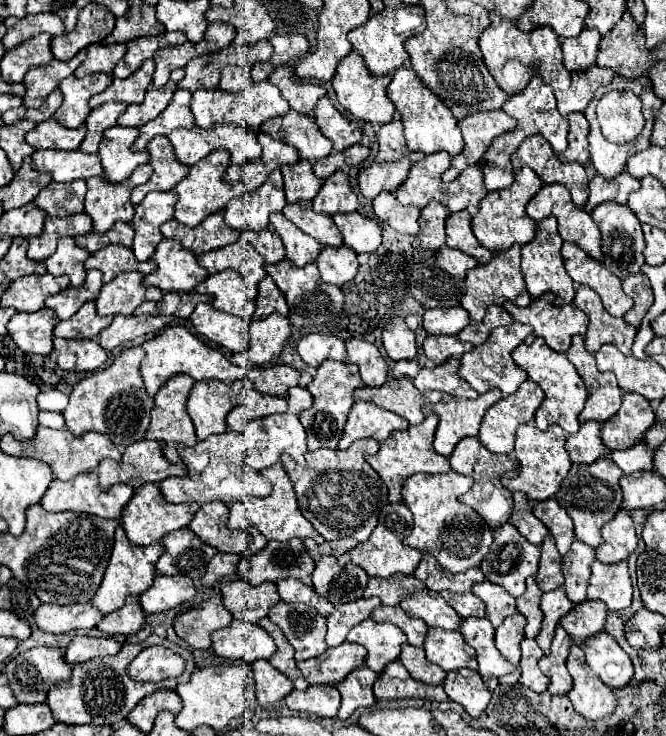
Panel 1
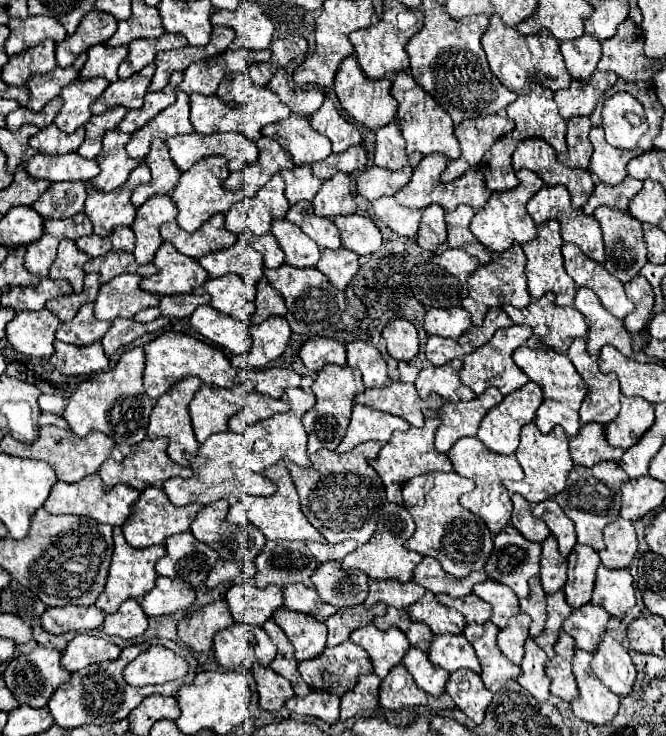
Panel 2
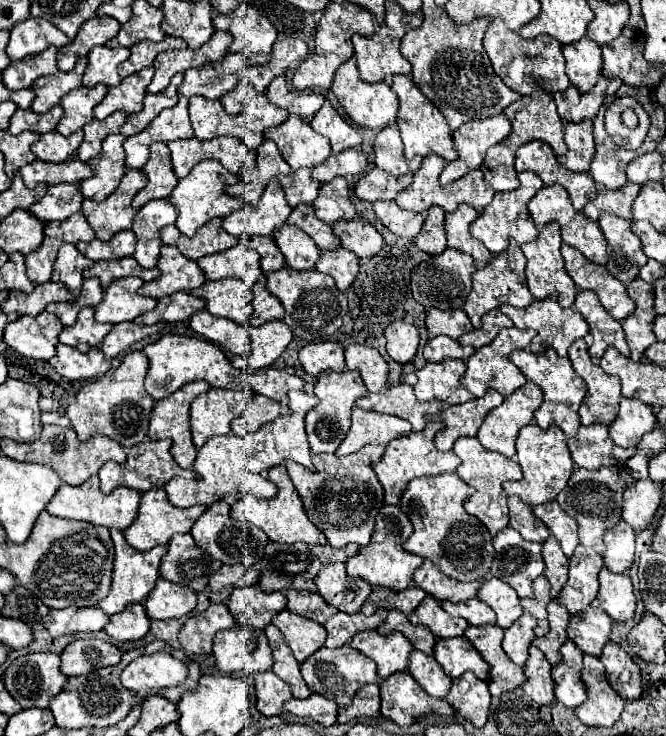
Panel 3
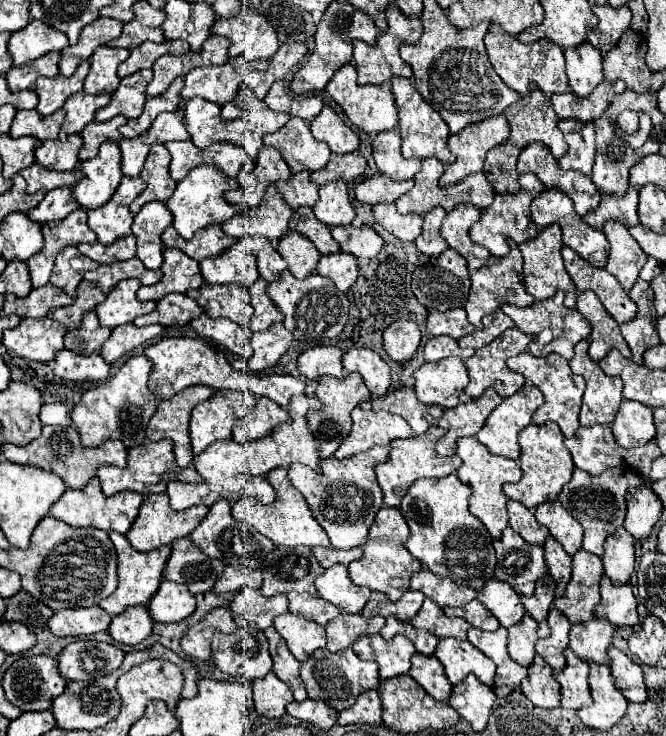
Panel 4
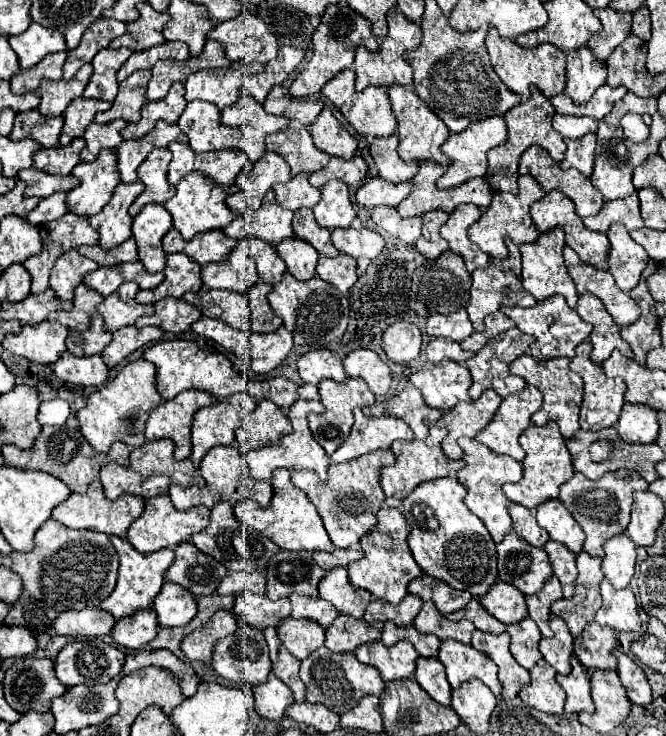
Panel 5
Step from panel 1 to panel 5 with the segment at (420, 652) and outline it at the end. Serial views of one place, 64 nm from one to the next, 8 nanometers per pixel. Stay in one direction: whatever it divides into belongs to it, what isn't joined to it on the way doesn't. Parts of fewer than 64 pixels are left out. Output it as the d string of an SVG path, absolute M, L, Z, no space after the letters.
M418 658L416 660L416 672L414 678L418 684L438 702L444 706L450 706L450 692L452 686L446 680L444 666L440 664L438 658Z

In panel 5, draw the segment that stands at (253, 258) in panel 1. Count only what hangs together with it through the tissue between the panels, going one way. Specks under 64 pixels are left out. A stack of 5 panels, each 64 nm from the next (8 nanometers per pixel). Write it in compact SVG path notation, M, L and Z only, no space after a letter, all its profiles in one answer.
M240 240L226 260L212 262L202 268L202 282L208 288L248 292L248 288L256 284L256 280L258 280L256 264L252 264L246 240Z

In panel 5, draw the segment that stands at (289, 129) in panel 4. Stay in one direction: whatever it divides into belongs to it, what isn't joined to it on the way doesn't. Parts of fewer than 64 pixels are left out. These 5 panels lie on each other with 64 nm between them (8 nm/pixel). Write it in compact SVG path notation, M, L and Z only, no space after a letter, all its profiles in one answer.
M290 120L286 128L266 138L266 150L272 150L280 154L288 166L292 168L292 176L306 172L312 174L320 168L324 168L330 160L330 156L322 150L318 150L312 142L312 136L304 124L298 120Z

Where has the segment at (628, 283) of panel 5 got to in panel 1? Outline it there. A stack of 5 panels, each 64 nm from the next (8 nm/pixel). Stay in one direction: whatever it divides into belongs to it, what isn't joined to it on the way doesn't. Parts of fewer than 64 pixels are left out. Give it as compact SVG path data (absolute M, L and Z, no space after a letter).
M606 202L598 204L592 210L592 220L598 224L602 232L602 254L604 254L604 266L616 274L620 280L624 280L630 274L640 272L644 266L644 236L642 236L642 224L636 220L636 214L626 206L626 204L616 204L616 202Z

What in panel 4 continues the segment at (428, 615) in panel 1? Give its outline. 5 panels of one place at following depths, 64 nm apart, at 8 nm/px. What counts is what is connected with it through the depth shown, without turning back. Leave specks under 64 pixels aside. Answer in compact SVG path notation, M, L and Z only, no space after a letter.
M426 598L420 612L410 620L414 624L414 628L424 628L428 632L432 632L438 638L458 638L458 640L466 640L466 632L470 628L470 624L464 618L448 618L442 608Z

